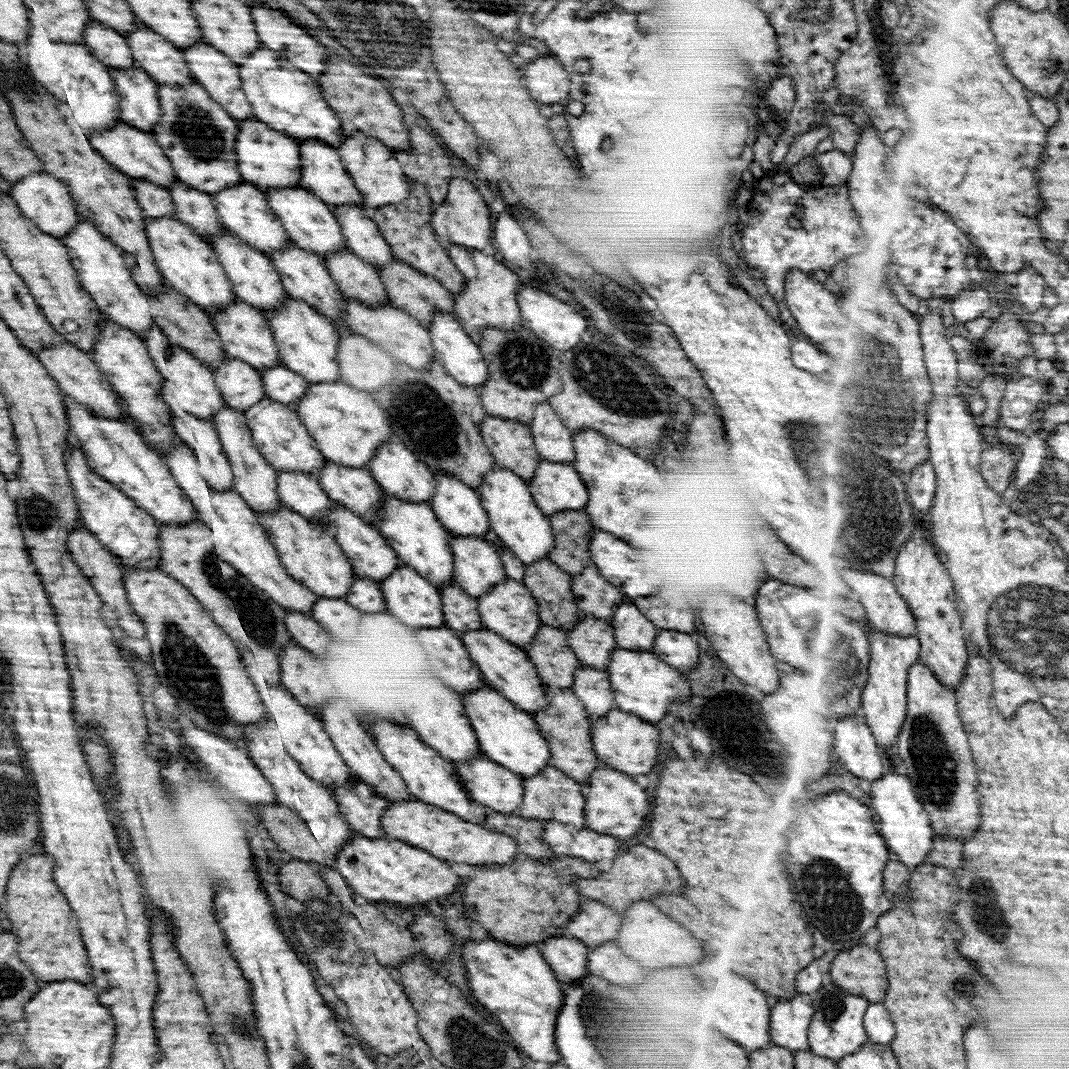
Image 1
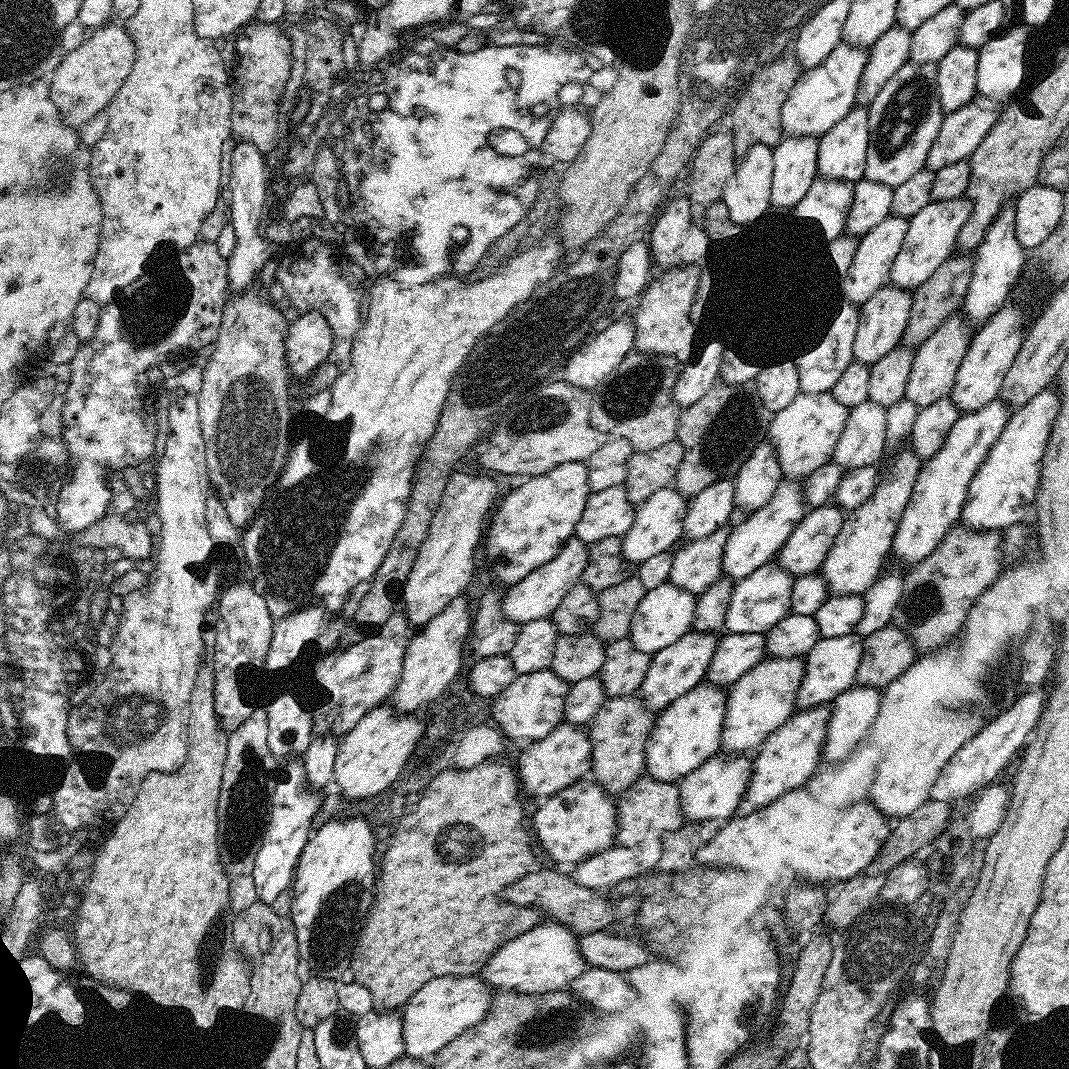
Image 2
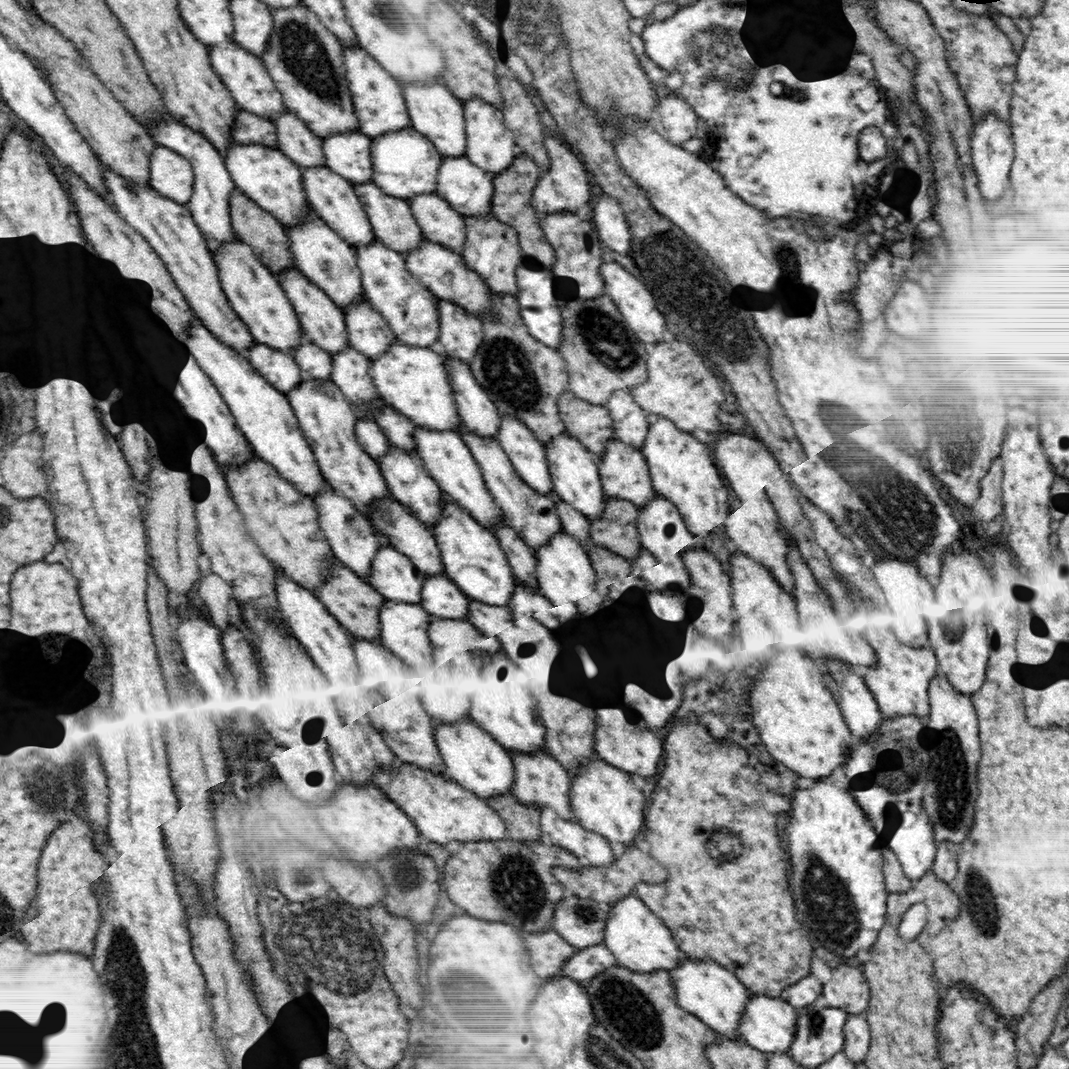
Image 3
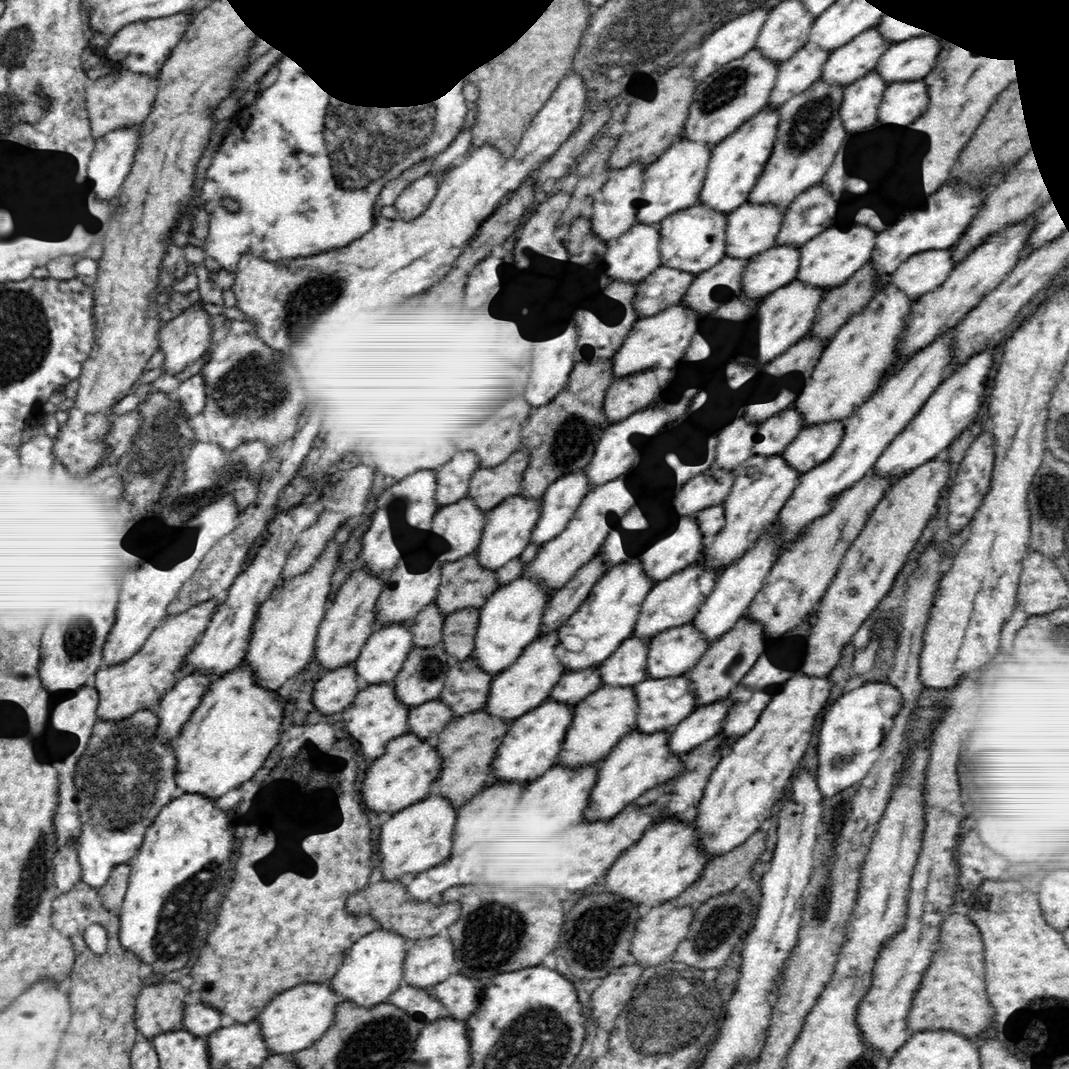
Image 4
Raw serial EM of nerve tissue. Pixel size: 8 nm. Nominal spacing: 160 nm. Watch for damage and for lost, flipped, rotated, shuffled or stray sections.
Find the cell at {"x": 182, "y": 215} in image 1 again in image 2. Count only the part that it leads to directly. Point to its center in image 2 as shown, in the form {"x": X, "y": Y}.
{"x": 910, "y": 198}

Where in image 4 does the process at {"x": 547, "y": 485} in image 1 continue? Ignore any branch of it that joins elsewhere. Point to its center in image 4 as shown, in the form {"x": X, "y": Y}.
{"x": 458, "y": 529}

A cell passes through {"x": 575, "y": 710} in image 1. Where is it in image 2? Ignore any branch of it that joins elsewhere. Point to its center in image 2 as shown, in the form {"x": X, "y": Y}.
{"x": 619, "y": 730}

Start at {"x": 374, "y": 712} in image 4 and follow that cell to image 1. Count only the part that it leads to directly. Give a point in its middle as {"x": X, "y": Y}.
{"x": 639, "y": 683}

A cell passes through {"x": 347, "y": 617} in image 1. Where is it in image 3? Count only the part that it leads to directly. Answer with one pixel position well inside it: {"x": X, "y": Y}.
{"x": 392, "y": 575}

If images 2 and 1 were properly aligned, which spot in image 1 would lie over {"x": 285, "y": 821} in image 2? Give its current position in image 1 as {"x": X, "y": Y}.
{"x": 879, "y": 765}

